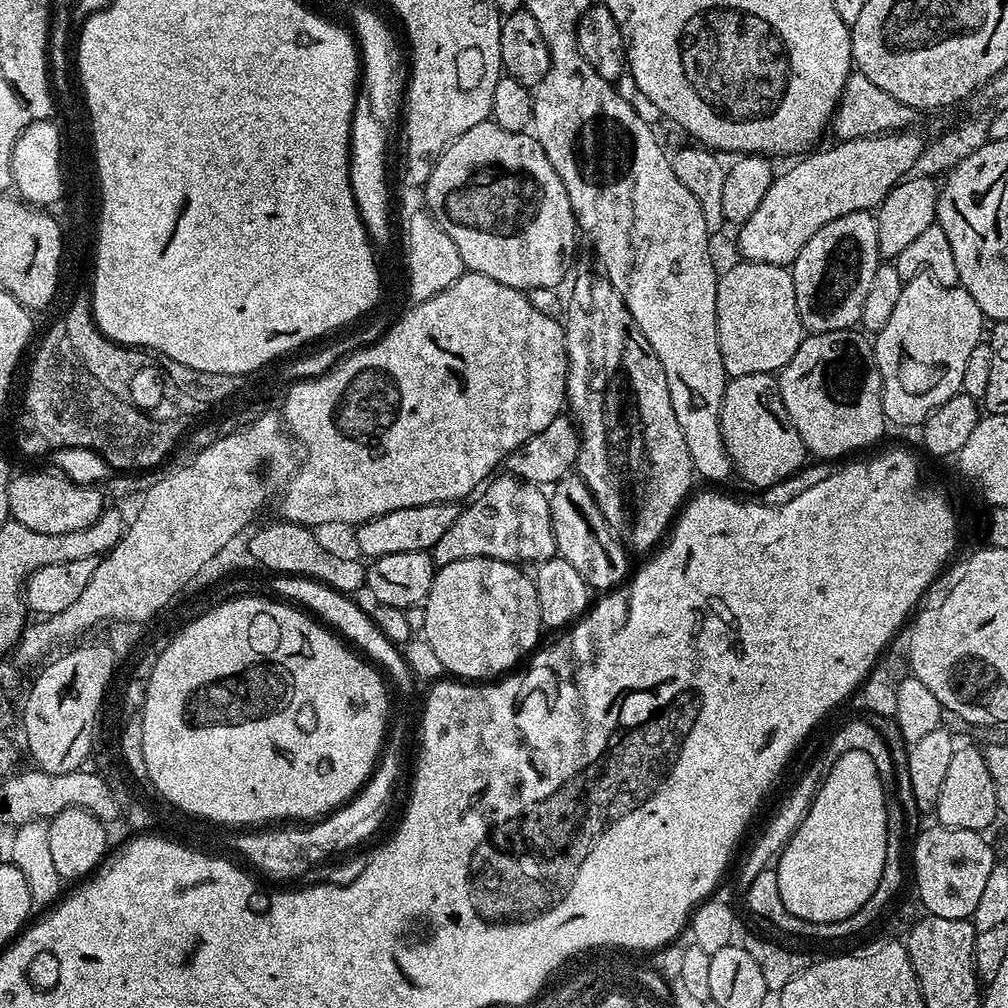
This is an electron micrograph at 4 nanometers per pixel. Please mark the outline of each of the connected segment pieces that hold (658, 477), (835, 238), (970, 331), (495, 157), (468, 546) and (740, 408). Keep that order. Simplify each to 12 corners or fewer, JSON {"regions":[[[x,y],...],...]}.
{"regions":[[[603,275],[566,296],[575,471],[633,553],[693,491],[662,362]],[[871,211],[790,266],[805,333],[855,329],[882,257]],[[921,274],[874,336],[884,418],[923,425],[963,389],[986,317]],[[483,120],[423,207],[467,271],[559,289],[578,237],[528,132]],[[489,479],[431,550],[439,566],[557,555],[545,489]],[[771,372],[725,383],[720,433],[735,475],[772,488],[804,443]]]}

